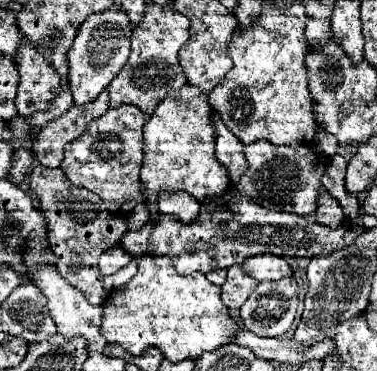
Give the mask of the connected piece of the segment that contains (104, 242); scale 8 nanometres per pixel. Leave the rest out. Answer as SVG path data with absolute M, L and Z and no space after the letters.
M36 166L30 174L30 188L36 192L48 222L48 242L58 258L58 274L64 276L74 288L82 290L90 304L102 304L104 290L102 276L98 272L98 258L104 250L120 242L122 234L126 232L126 222L116 214L110 214L96 194L72 186L60 168Z

